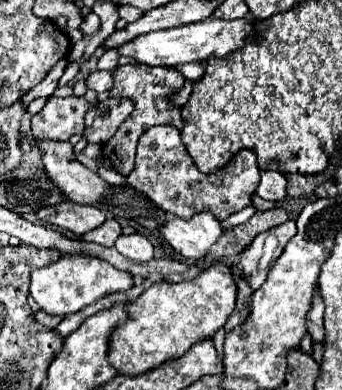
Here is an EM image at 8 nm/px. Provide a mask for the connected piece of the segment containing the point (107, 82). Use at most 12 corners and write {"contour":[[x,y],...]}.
{"contour":[[93,71],[87,87],[97,93],[113,87],[113,71]]}

